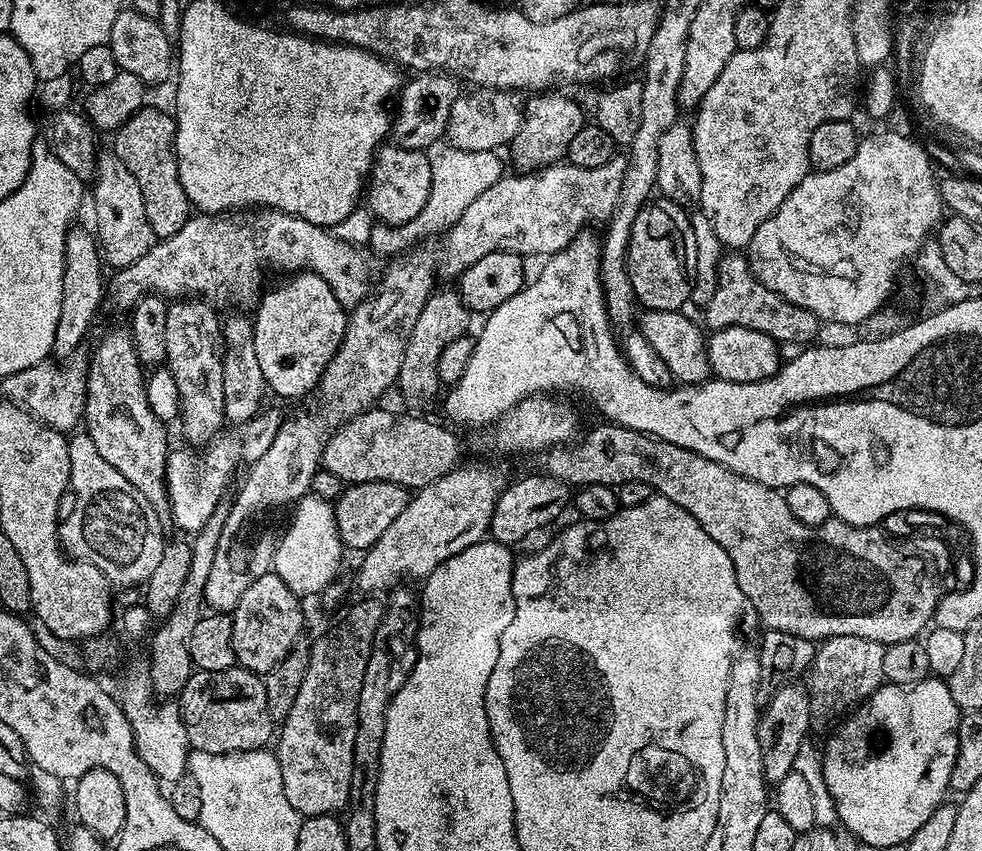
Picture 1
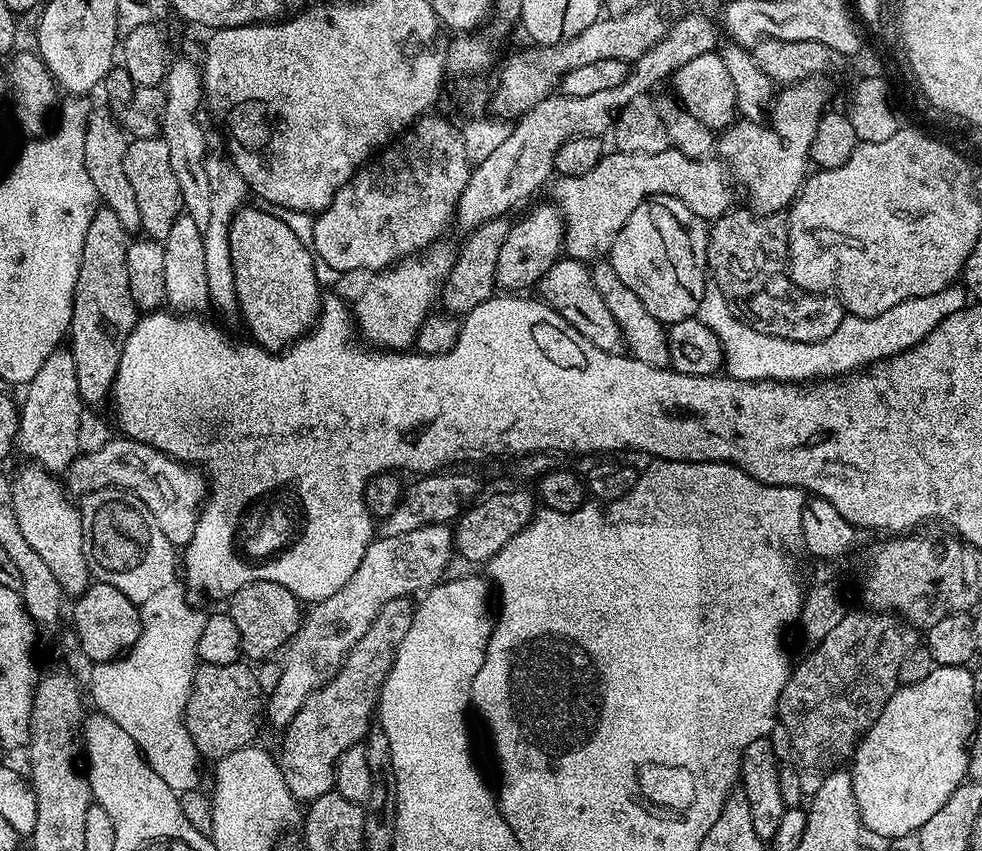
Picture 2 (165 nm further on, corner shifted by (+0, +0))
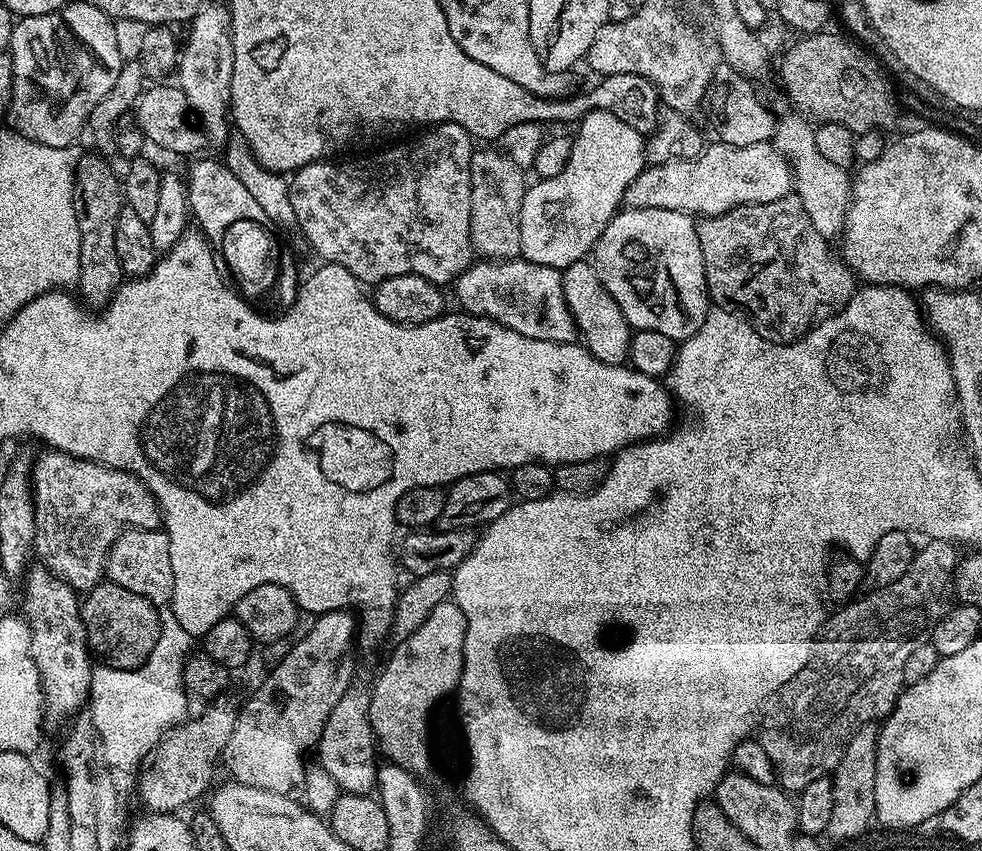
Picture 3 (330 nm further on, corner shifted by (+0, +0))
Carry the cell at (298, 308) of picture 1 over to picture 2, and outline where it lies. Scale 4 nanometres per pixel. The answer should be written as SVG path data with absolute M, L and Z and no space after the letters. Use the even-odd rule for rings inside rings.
M245 206L234 218L230 226L230 256L234 262L234 286L240 303L239 315L244 316L255 343L270 352L278 352L289 348L301 336L312 331L316 321L320 319L322 291L320 292L320 280L316 277L318 264L309 245L305 241L304 245L299 234L286 221L279 220L275 211L260 208Z

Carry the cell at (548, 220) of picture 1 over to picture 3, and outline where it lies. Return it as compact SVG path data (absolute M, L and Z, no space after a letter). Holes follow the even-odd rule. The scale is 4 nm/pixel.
M712 142L704 153L689 160L648 164L626 190L623 203L629 208L678 210L697 217L717 216L743 204L765 204L793 191L792 167L775 144L730 146Z

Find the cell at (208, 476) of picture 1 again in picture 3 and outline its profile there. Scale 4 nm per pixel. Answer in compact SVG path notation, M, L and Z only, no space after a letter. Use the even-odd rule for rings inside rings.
M56 449L45 451L45 455L36 458L32 469L32 488L33 488L33 504L35 506L35 542L34 552L39 556L39 563L54 573L60 580L67 582L77 592L87 592L97 585L101 578L105 575L106 565L108 563L108 550L111 548L121 532L128 528L150 528L159 529L162 524L162 517L159 508L156 507L156 499L152 497L152 491L145 486L134 474L123 472L117 468L111 468L105 464L94 463L92 460L79 459L74 455L66 455Z

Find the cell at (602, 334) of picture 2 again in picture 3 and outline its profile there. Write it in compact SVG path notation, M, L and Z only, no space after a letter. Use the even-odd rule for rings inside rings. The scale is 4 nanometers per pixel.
M523 258L514 260L485 260L474 262L461 276L456 277L456 300L463 311L471 316L489 316L494 322L506 326L510 330L518 330L518 334L526 334L526 338L553 340L555 344L577 343L576 323L566 306L562 294L561 269L535 264Z

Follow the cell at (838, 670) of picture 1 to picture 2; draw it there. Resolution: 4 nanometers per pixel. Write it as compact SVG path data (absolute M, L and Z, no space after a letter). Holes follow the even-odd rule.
M863 610L864 612L849 611L847 616L842 618L842 622L838 622L838 626L834 626L834 630L830 630L830 634L826 634L826 638L815 641L812 653L801 662L800 665L791 669L786 686L782 690L780 700L776 704L776 715L778 724L785 728L785 732L790 736L792 743L792 751L795 759L801 760L801 765L811 766L813 769L831 769L833 766L840 766L843 762L851 761L852 753L856 751L860 744L861 738L870 730L870 726L874 726L874 722L878 718L878 714L882 714L886 702L890 702L890 698L898 689L898 666L902 666L902 658L906 658L906 654L910 654L910 650L914 650L918 646L917 629L913 628L907 620L901 620L899 616L891 612L873 612L871 610Z

